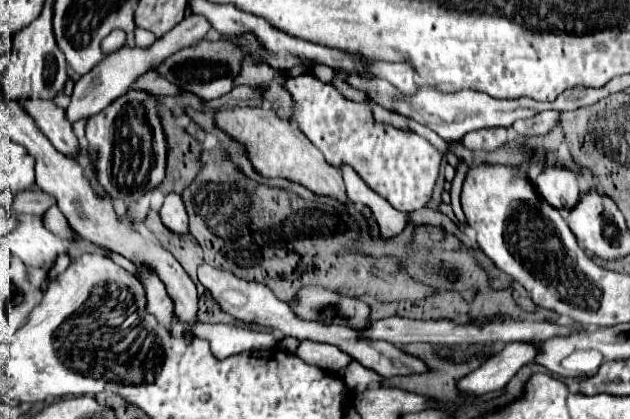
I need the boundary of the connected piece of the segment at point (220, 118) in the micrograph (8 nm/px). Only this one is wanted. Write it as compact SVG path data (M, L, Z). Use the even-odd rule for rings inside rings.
M233 106L233 108L219 108L213 116L215 126L227 132L233 140L237 140L255 168L255 172L263 178L287 178L311 190L317 196L331 196L341 204L349 204L343 176L337 168L325 164L321 152L305 140L297 126L283 122L281 118L269 118L269 112L263 108L251 106Z

